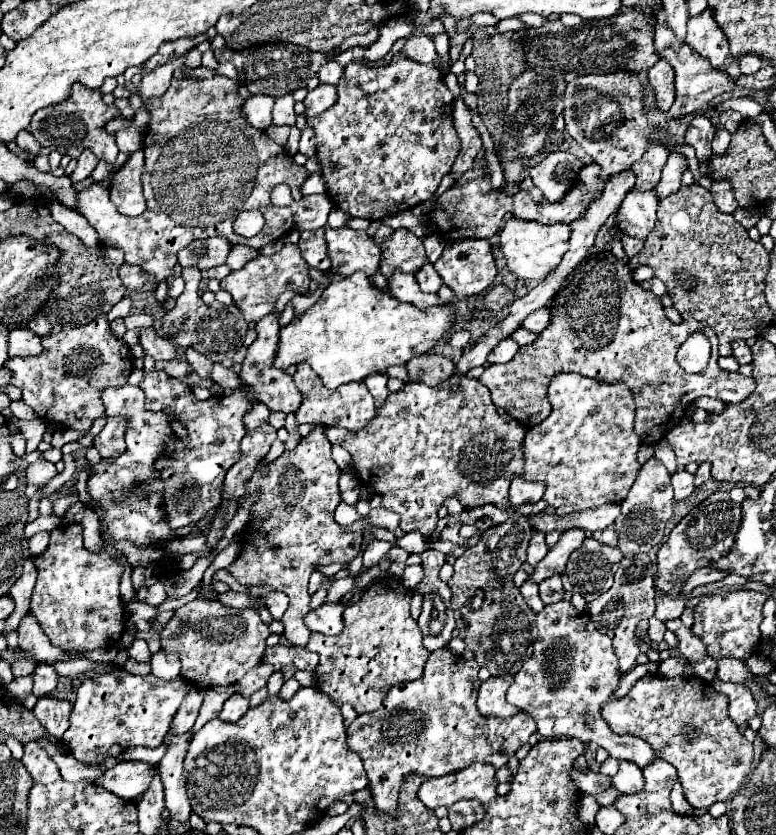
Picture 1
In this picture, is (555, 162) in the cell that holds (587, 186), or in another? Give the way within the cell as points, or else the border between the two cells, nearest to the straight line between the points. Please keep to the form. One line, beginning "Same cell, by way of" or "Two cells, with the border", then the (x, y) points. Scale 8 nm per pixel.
Two cells, with the border (535, 188), (538, 188), (544, 194), (544, 197), (550, 200), (550, 203), (557, 203), (565, 198), (565, 194), (578, 182), (583, 164)

